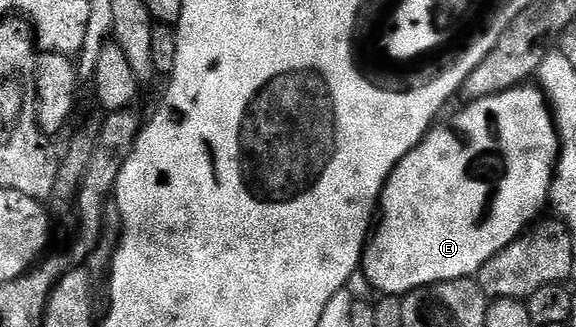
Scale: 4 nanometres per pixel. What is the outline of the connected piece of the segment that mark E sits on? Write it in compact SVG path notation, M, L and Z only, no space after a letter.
M523 84L512 88L508 92L500 92L496 96L481 98L475 102L463 105L463 110L451 120L450 126L438 124L422 139L420 145L412 148L404 160L396 164L386 182L386 188L380 199L380 221L369 239L360 263L361 273L379 291L382 296L405 296L411 290L418 290L422 286L431 286L437 282L447 282L453 278L469 278L477 275L478 269L496 252L500 252L508 244L512 244L539 217L542 209L547 209L550 191L556 182L556 167L560 153L558 141L558 127L554 124L554 116L548 105L548 99L541 89L534 84Z

